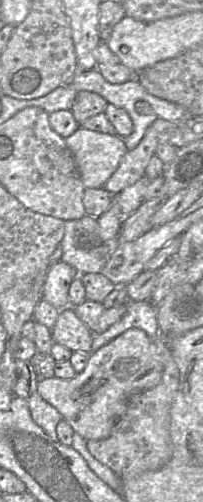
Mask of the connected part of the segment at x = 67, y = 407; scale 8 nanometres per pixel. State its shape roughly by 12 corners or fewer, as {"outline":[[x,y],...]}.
{"outline":[[132,328],[36,392],[85,440],[110,436],[164,365]]}

